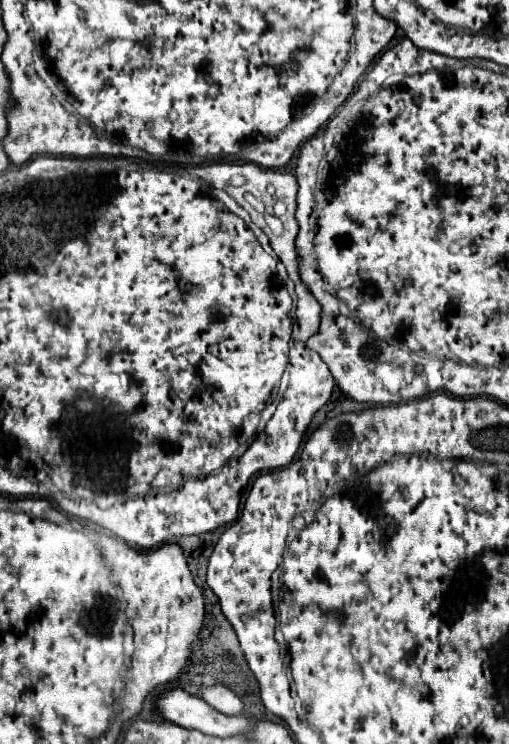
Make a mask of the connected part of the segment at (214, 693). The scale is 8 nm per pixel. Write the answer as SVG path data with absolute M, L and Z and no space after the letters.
M212 686L212 688L202 688L200 696L218 712L228 714L228 716L238 716L244 714L244 702L226 686Z

